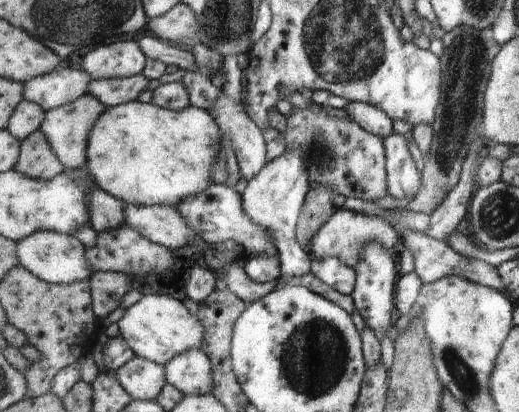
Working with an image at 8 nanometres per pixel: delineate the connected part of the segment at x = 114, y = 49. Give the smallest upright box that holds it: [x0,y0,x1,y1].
[82,40,146,78]

